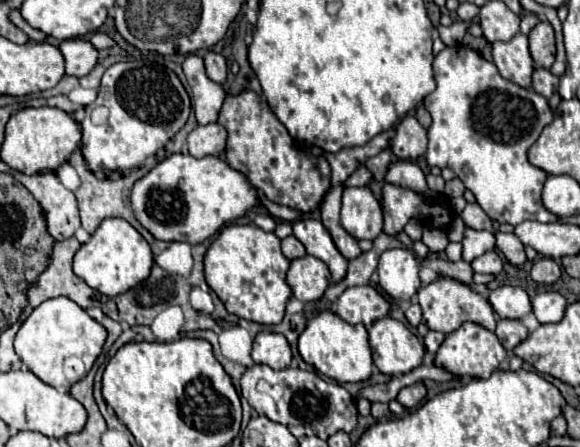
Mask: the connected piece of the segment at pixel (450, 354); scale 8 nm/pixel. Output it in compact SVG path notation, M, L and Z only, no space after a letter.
M463 322L455 332L445 336L441 348L435 354L435 364L447 368L449 372L461 378L489 378L491 372L497 370L505 358L507 358L507 352L501 346L495 332L475 322Z

